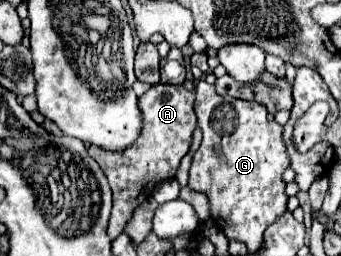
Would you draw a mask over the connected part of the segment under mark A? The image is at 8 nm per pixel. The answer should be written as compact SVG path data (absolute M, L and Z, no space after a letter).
M170 84L152 86L144 96L140 96L144 128L142 128L142 134L138 136L138 142L134 142L134 146L126 148L122 154L110 154L110 152L98 150L96 146L90 146L88 154L104 170L114 194L114 206L112 206L112 216L108 224L108 236L112 240L122 234L126 222L132 218L132 212L146 198L150 198L150 194L154 192L154 186L158 182L164 182L166 178L174 178L180 166L180 160L190 152L192 134L196 130L194 98L196 94L186 90L184 86L170 86Z

